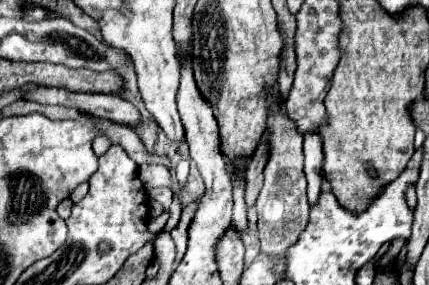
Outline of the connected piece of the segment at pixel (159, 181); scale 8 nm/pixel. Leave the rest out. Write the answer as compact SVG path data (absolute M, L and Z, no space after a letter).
M140 165L140 181L146 189L152 187L170 187L170 173L162 165Z

